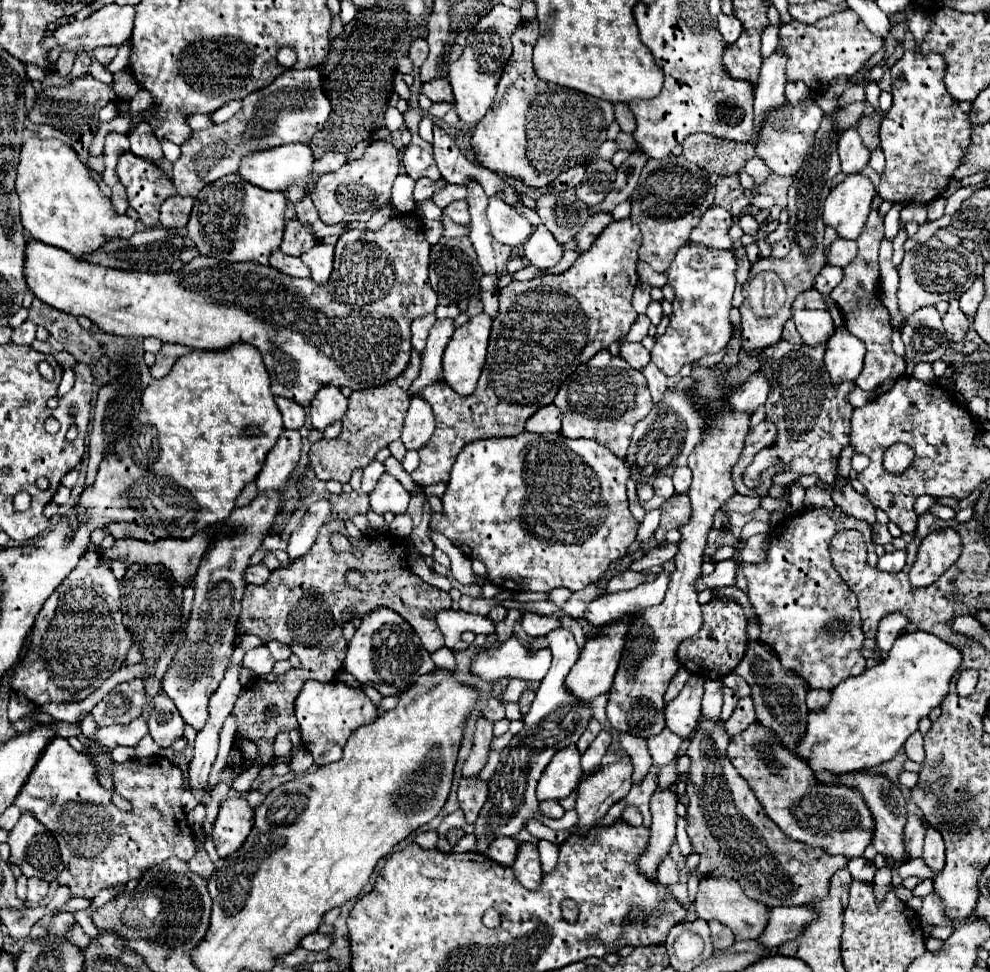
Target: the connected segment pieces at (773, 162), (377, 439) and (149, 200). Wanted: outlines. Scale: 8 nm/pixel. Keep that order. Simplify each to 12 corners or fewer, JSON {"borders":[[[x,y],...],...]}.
{"borders":[[[814,98],[766,114],[756,154],[782,176],[802,168],[824,112]],[[420,354],[386,386],[352,392],[334,440],[310,446],[320,480],[348,482],[398,440]],[[124,152],[116,174],[130,206],[154,228],[176,194],[152,160]]]}

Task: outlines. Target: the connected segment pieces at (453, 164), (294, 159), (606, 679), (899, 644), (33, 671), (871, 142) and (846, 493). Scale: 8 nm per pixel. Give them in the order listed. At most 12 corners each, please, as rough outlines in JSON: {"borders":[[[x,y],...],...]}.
{"borders":[[[434,124],[434,160],[450,184],[474,174],[456,142]],[[310,144],[244,156],[238,174],[284,192],[314,166]],[[628,618],[586,642],[566,690],[590,704],[612,688]],[[928,632],[810,712],[814,772],[890,760],[940,706],[962,652]],[[88,550],[38,612],[10,688],[84,700],[124,666],[120,582]],[[880,114],[860,118],[860,136],[870,150],[880,144]],[[850,480],[834,492],[834,504],[868,524],[876,522],[872,502],[858,494]]]}

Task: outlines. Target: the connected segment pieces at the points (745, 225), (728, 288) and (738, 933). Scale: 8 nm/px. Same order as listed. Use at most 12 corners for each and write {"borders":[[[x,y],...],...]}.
{"borders":[[[746,214],[738,220],[744,234],[756,236],[758,222]],[[688,242],[652,362],[676,376],[730,334],[736,260]],[[702,878],[696,914],[726,924],[736,940],[758,938],[766,906],[736,880]]]}

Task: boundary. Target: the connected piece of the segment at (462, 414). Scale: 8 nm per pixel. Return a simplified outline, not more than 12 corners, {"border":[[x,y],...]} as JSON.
{"border":[[612,222],[562,274],[498,292],[474,394],[422,390],[412,480],[516,436],[638,314],[642,234]]}

